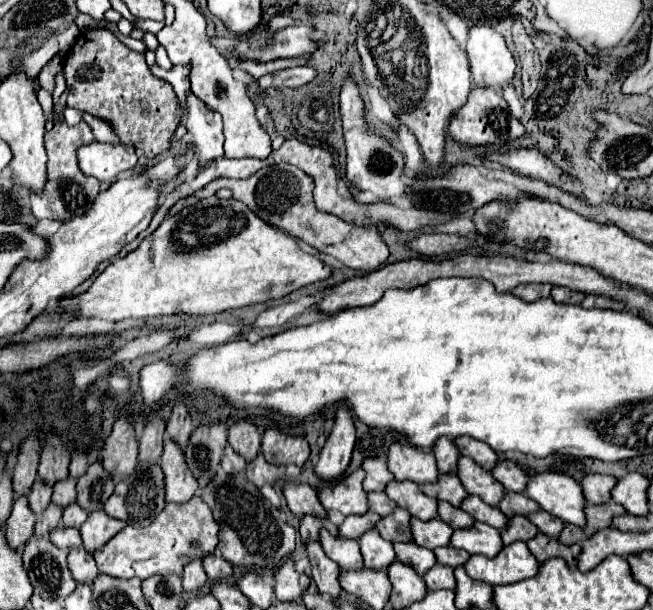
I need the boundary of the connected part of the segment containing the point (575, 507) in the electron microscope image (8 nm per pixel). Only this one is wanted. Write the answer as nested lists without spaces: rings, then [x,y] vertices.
[[[558,472],[536,474],[530,478],[526,494],[552,516],[576,526],[586,524],[584,492],[574,478]]]

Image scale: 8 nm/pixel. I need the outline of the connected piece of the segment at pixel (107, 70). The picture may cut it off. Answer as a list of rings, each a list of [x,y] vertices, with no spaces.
[[[100,28],[84,30],[78,36],[76,44],[66,54],[64,78],[66,78],[66,86],[72,86],[72,88],[68,88],[68,102],[66,102],[68,108],[78,108],[96,118],[110,120],[116,134],[120,136],[122,144],[128,144],[140,152],[146,152],[148,158],[154,158],[156,154],[168,150],[170,138],[182,118],[182,112],[178,110],[178,98],[168,82],[156,78],[150,72],[150,68],[146,66],[145,55],[130,50],[110,30],[104,30],[104,28],[102,30]]]

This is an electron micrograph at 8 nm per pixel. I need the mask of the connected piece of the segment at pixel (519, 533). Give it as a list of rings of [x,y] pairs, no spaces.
[[[514,516],[510,518],[508,526],[502,530],[502,542],[508,546],[512,542],[528,542],[532,536],[538,534],[538,528],[524,516]]]

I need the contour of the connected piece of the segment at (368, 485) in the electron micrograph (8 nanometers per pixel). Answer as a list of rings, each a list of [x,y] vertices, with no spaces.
[[[366,458],[362,468],[366,470],[366,480],[364,480],[364,492],[382,492],[386,484],[394,478],[392,472],[388,470],[386,462],[380,458]]]

